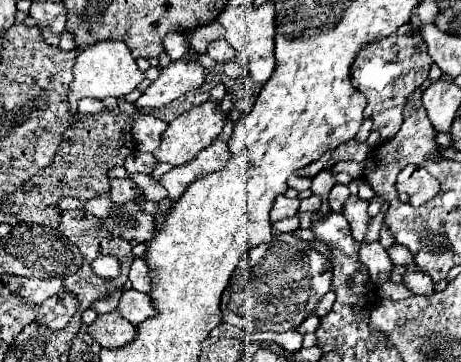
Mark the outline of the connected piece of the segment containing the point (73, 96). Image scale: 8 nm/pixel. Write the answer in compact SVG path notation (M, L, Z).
M97 42L95 46L83 50L75 58L73 76L75 78L73 78L73 82L69 86L69 94L67 94L67 104L69 104L71 116L77 114L77 102L83 96L97 96L97 100L103 100L107 96L123 98L125 94L133 92L139 86L139 82L145 78L143 72L137 68L135 58L131 56L129 48L123 42Z

